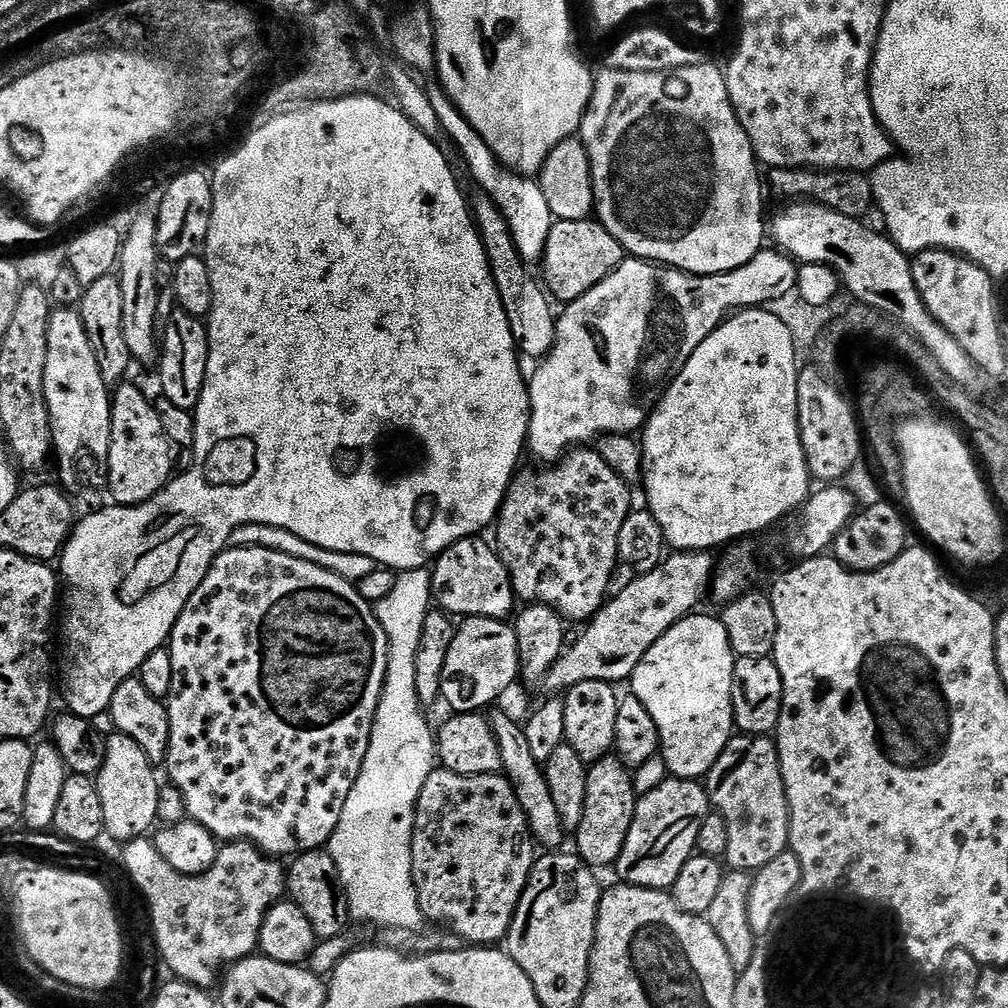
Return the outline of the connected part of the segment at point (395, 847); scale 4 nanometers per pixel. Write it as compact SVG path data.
M425 567L401 571L390 594L375 603L376 617L386 630L388 640L384 689L372 723L370 746L366 750L362 770L350 790L350 798L346 798L346 806L342 806L342 818L338 818L338 826L326 845L326 851L334 858L340 871L351 919L361 920L364 924L377 924L380 928L401 928L404 932L412 932L426 924L418 906L418 894L412 877L412 827L416 821L418 794L422 794L426 778L430 778L438 764L438 740L427 718L420 716L422 705L418 698L418 686L414 682L414 658L418 654L423 623L431 606L431 571Z

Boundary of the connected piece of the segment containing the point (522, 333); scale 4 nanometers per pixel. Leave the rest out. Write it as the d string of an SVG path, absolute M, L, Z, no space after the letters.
M479 193L473 199L472 213L476 221L483 246L490 262L492 277L498 286L499 297L502 298L503 308L506 310L507 321L510 322L511 334L515 338L517 349L527 358L543 359L553 348L556 340L556 314L552 312L552 302L543 288L541 281L528 270L527 261L518 254L514 246L513 236L510 234L509 224L505 216L498 210L497 204L484 193Z

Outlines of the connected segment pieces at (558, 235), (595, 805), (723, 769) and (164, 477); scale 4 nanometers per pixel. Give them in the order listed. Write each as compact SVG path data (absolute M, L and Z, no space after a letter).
M599 219L556 220L546 238L542 280L553 301L571 302L594 290L594 286L605 280L625 258L626 253L618 238L614 238Z
M609 754L591 765L587 774L586 802L583 803L582 822L575 829L575 853L594 870L615 865L625 845L626 835L633 824L638 794L633 775L620 758Z
M733 735L722 750L718 762L714 762L708 772L706 787L711 807L724 819L730 834L726 857L729 869L755 873L789 847L788 799L775 739L768 736Z
M121 383L112 394L111 410L111 440L108 443L108 486L111 500L119 507L138 505L143 501L148 501L154 494L158 493L170 481L174 469L172 469L172 451L174 446L163 431L160 416L153 406L153 401L146 398L143 392L136 386Z

